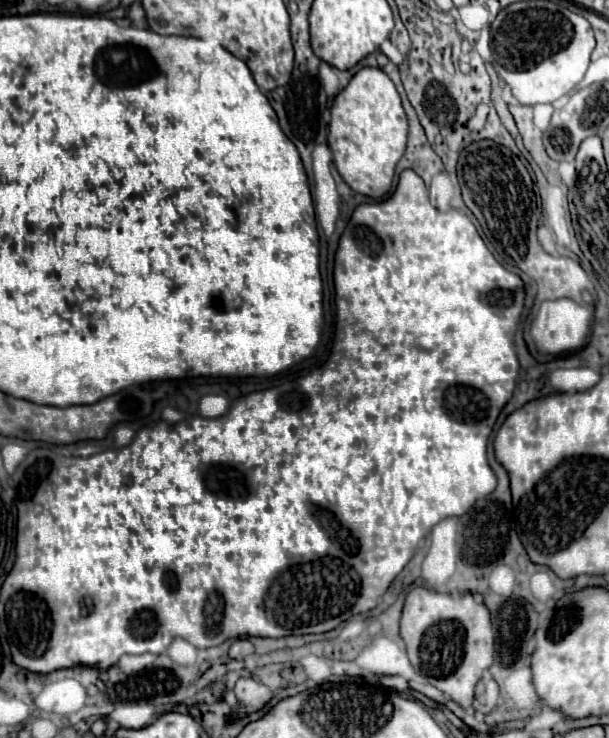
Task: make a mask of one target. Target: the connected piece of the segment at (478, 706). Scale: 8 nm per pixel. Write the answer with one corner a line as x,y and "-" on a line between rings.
484,676
478,686
476,686
476,696
474,696
474,710
480,714
488,714
494,710
498,700
498,684
492,676

